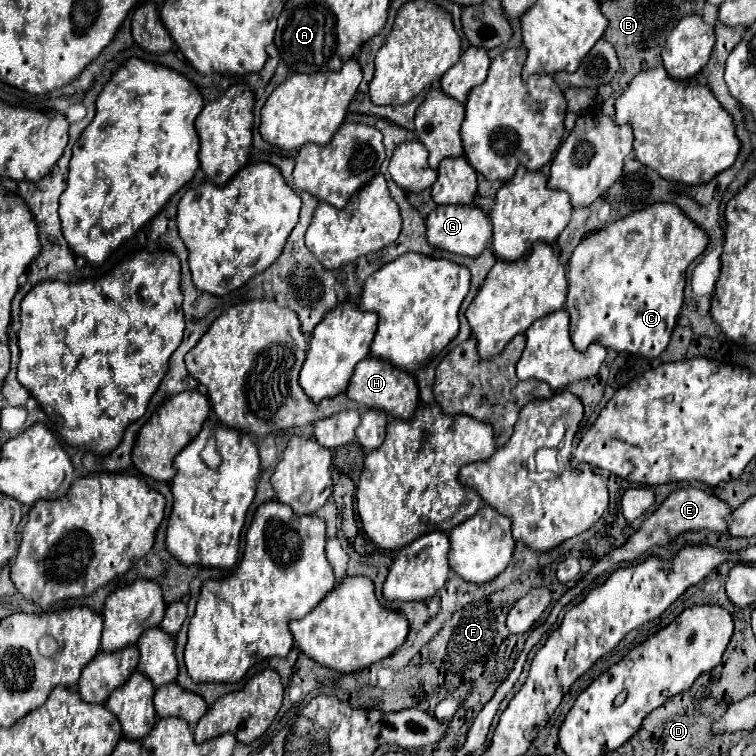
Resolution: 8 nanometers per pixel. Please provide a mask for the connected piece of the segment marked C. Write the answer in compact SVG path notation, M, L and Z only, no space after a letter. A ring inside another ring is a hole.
M654 203L584 237L568 265L566 311L570 313L570 335L574 347L578 351L586 351L588 345L602 343L606 349L626 351L642 357L658 357L670 341L682 307L686 269L698 255L704 253L706 245L708 235L672 203ZM610 333L616 335L616 341L602 341Z

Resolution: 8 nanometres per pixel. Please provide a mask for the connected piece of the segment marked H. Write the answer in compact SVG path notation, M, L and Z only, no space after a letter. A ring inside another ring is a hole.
M368 357L356 365L346 395L364 407L374 407L374 409L386 411L388 415L398 417L398 419L410 419L412 411L418 405L416 379L410 373L394 367L392 363L388 363L384 359L376 359L376 357Z

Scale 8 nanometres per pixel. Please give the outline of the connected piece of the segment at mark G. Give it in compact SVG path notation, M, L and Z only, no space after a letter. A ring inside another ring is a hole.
M438 205L426 217L426 237L434 247L446 249L450 253L478 257L492 237L492 223L484 215L484 211L476 205Z

